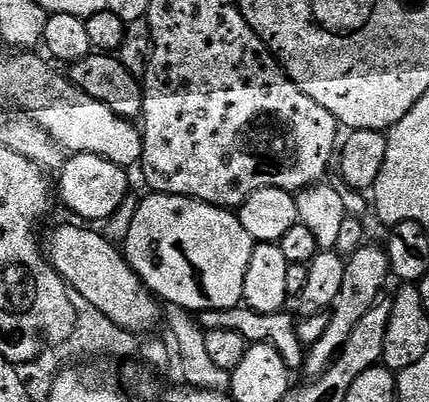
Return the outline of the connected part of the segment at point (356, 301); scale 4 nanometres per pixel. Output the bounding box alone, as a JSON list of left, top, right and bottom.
[301,244,391,379]

